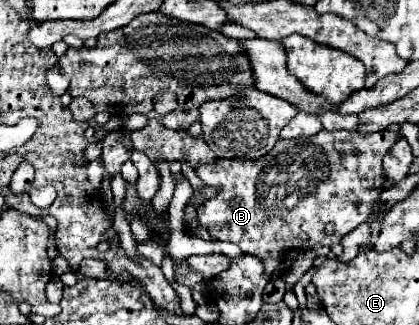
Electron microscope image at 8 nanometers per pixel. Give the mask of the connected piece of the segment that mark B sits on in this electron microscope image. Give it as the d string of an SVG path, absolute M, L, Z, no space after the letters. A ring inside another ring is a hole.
M321 131L317 133L317 137L307 137L307 139L281 139L265 157L257 159L257 161L241 161L241 159L219 159L215 161L213 165L201 165L201 169L197 169L197 175L203 179L203 183L207 185L217 185L221 187L221 193L213 199L213 201L205 201L205 205L201 205L201 209L197 209L197 217L199 217L199 223L203 223L211 237L215 241L231 241L235 245L239 245L243 249L243 253L249 253L249 255L257 255L263 265L265 265L265 275L267 279L279 279L279 277L285 277L291 269L291 265L295 263L295 259L305 253L305 251L311 251L315 243L323 243L323 245L333 245L337 241L341 241L347 233L351 233L357 225L365 223L375 207L375 203L379 201L379 195L383 191L383 173L381 173L381 161L385 157L385 153L401 139L401 133L393 133L393 131L379 131L379 133L371 133L369 137L357 137L357 133L353 131ZM327 225L333 225L333 231L327 233Z

